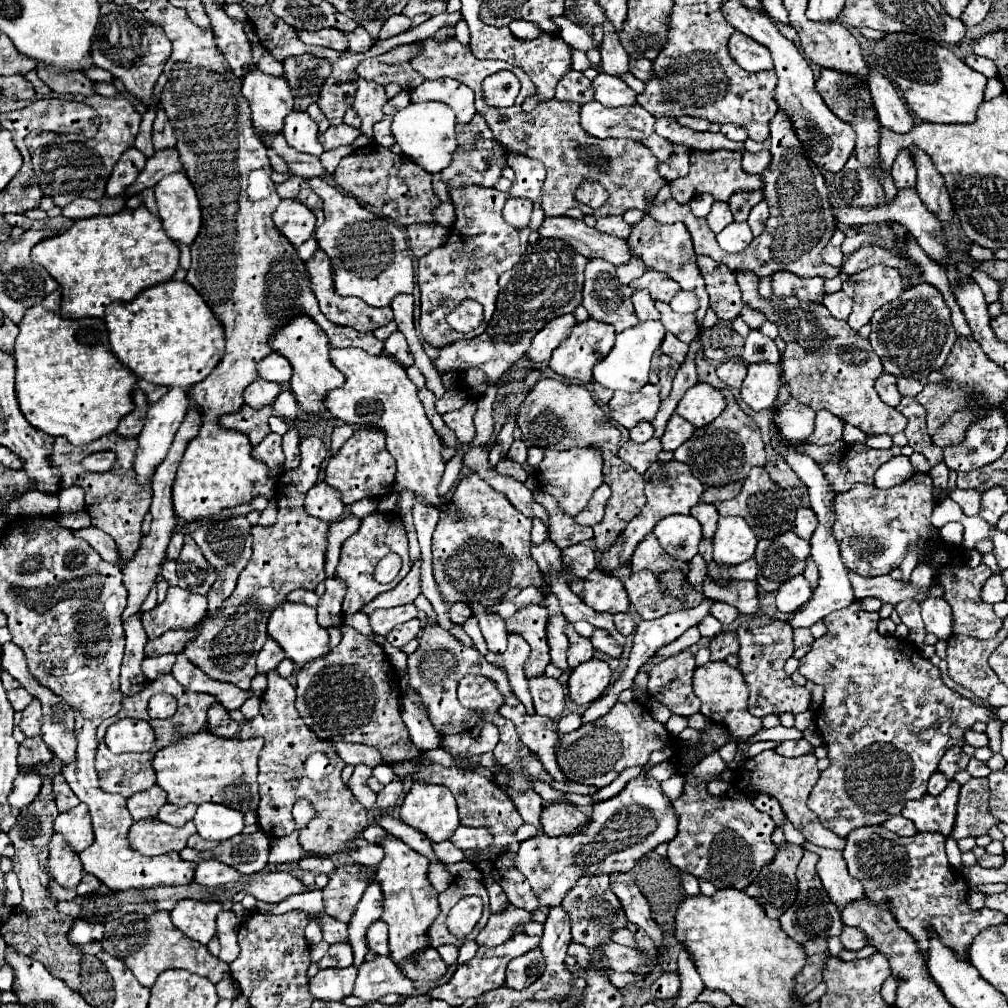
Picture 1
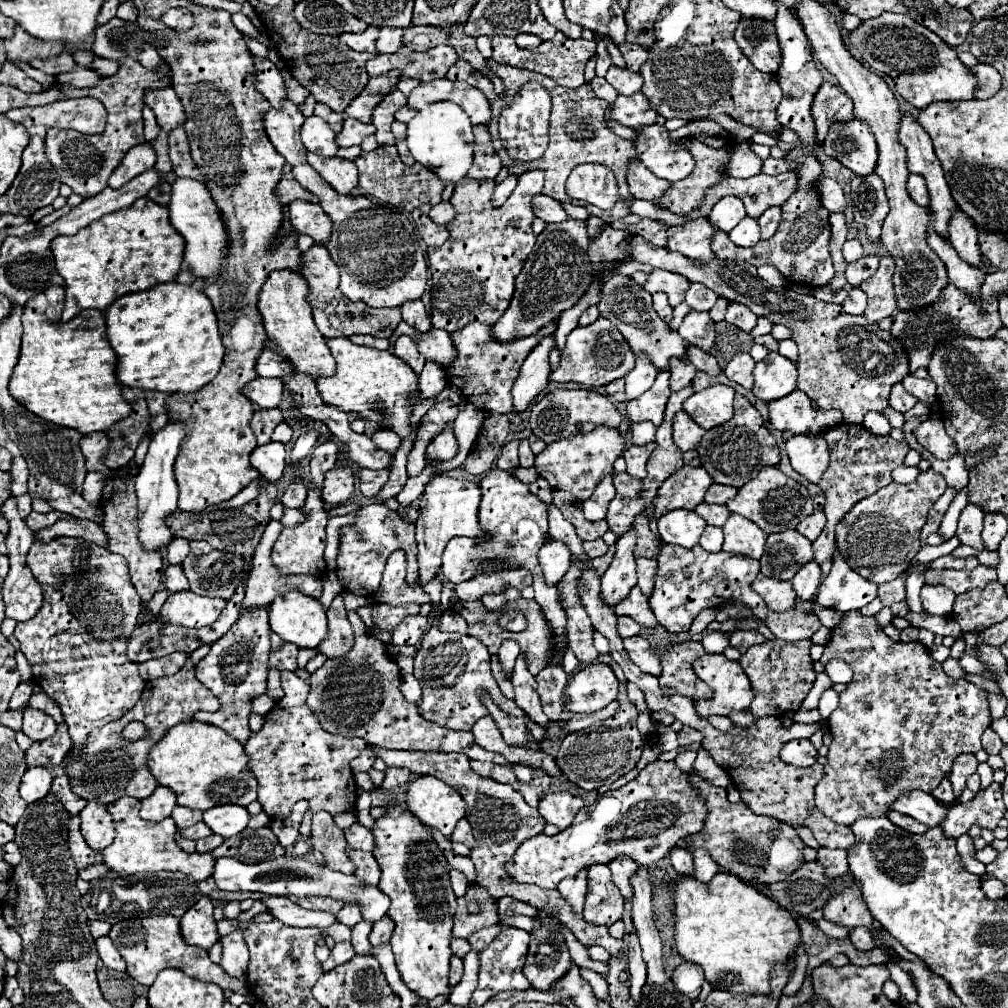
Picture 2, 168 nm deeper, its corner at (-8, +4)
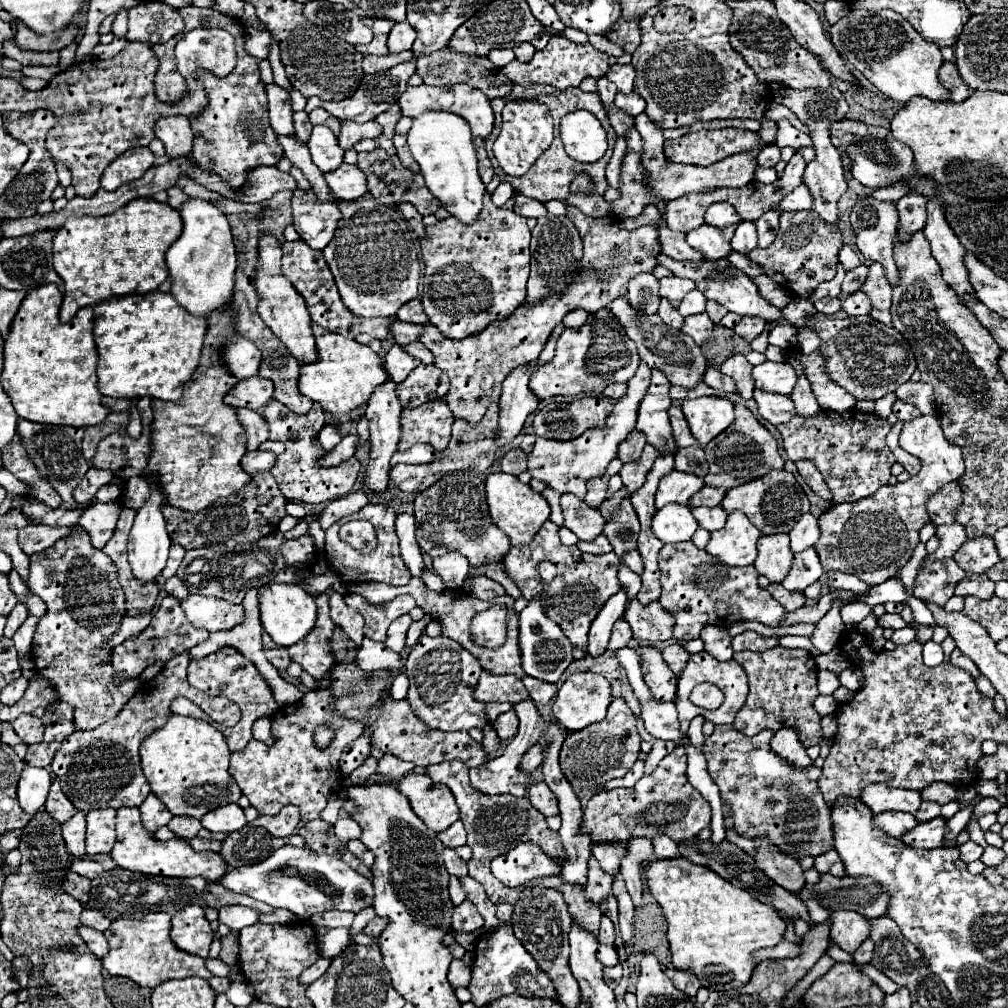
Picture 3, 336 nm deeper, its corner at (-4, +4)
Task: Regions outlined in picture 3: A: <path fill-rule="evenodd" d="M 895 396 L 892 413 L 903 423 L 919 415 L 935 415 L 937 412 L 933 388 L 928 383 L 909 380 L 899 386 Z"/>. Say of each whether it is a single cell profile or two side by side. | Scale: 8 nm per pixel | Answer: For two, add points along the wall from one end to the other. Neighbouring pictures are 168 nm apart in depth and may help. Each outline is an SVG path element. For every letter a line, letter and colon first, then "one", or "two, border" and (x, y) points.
A: two, border (897, 398), (909, 401), (920, 414)

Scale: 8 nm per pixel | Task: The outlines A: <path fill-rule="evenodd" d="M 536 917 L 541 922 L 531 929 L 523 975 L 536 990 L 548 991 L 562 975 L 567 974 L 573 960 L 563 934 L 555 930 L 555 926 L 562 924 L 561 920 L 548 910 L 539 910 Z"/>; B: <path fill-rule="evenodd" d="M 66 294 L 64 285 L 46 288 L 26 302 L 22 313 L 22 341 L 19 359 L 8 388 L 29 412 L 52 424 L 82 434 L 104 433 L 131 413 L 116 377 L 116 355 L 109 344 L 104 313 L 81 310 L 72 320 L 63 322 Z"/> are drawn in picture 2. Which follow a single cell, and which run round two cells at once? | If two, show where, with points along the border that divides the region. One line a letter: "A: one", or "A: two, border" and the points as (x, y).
A: one
B: one

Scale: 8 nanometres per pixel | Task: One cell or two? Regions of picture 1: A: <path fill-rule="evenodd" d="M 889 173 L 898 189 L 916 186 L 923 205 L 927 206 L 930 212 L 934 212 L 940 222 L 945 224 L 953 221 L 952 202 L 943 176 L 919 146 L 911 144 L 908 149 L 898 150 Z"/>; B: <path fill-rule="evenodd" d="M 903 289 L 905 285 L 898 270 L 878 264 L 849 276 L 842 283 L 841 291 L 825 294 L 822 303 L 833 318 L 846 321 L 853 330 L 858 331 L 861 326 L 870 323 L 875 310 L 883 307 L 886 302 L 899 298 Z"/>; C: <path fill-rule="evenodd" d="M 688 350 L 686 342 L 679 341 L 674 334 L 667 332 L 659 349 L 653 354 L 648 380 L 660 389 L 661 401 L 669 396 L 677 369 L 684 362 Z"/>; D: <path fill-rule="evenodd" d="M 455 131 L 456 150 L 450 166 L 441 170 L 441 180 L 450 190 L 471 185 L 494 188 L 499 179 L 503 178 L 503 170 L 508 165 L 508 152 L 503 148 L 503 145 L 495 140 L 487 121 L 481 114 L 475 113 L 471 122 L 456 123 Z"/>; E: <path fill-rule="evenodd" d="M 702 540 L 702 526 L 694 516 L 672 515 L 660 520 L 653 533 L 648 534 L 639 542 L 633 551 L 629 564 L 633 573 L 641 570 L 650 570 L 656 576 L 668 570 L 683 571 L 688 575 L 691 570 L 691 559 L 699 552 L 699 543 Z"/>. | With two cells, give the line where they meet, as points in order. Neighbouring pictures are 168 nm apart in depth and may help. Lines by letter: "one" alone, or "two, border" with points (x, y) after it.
A: two, border (908, 148), (915, 168), (916, 185)
B: two, border (841, 289), (851, 299), (851, 308), (846, 321)
C: two, border (659, 348), (669, 356), (679, 363)
D: one
E: two, border (653, 532), (658, 543), (672, 557), (688, 562)

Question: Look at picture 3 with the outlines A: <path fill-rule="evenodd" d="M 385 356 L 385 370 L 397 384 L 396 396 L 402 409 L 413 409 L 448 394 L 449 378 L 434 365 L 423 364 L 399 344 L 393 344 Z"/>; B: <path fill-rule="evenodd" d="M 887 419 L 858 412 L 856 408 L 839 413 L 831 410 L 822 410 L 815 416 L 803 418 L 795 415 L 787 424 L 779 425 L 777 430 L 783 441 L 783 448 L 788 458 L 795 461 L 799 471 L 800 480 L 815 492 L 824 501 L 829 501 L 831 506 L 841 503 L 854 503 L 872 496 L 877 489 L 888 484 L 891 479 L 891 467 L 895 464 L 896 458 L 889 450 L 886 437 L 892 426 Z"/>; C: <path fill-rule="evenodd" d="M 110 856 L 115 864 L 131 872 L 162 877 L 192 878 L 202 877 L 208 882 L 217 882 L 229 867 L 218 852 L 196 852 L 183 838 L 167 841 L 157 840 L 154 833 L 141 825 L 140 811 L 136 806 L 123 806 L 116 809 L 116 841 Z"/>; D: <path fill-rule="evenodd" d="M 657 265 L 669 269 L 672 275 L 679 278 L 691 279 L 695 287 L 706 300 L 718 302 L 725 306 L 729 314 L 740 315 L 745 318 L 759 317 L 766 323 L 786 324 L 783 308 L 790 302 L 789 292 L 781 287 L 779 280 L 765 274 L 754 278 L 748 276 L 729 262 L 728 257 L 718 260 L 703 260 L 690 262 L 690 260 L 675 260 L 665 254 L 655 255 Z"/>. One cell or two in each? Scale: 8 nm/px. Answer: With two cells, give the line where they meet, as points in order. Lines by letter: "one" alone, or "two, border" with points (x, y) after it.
A: two, border (421, 363), (405, 379), (397, 384)
B: two, border (795, 461), (799, 458), (807, 458), (814, 463), (826, 483), (831, 501)
C: one
D: two, border (753, 278), (758, 291), (782, 309)

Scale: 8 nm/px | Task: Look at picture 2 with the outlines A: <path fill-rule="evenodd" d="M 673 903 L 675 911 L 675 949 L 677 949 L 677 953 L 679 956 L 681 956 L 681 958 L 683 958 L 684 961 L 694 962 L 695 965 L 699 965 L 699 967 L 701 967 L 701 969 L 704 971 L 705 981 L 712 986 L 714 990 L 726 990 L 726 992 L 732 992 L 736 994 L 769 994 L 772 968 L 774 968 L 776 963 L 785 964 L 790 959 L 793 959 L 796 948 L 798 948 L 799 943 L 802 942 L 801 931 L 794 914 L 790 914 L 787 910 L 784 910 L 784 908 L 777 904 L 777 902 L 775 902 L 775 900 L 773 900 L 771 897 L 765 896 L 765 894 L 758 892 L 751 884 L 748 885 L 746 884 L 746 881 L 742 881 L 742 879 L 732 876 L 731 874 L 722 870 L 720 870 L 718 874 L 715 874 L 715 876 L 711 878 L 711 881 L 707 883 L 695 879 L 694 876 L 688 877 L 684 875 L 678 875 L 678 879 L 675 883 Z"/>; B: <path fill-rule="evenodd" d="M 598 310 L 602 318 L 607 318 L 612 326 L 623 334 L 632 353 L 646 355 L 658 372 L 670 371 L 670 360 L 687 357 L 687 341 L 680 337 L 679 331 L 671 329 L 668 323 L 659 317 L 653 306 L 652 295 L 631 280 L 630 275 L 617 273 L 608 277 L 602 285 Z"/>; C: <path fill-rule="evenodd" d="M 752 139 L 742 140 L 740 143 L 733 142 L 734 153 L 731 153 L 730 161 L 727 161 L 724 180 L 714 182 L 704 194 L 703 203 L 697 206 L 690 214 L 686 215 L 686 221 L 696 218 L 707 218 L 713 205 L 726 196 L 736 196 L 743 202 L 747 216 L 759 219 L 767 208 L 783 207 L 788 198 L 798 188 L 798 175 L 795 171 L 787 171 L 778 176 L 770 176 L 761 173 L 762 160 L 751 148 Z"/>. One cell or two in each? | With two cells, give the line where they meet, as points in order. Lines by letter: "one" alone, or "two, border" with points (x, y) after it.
A: one
B: one
C: two, border (760, 173), (743, 178), (726, 177)

